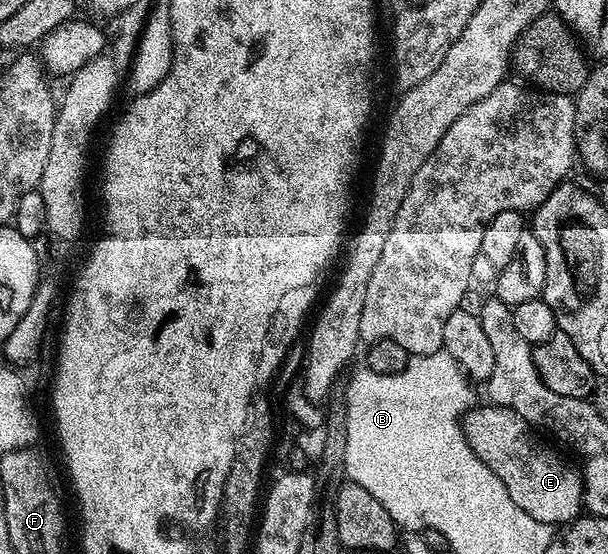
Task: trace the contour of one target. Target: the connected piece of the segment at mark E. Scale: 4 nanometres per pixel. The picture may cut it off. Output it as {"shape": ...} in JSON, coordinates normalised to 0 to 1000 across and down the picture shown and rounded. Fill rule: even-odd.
{"shape":[[[804,726],[794,729],[794,736],[775,735],[762,749],[760,782],[783,827],[789,827],[789,834],[829,870],[836,899],[842,899],[862,928],[875,928],[875,935],[906,949],[929,949],[959,930],[961,866],[952,847],[949,852],[914,810],[903,809],[875,767],[855,755],[855,747]]]}

